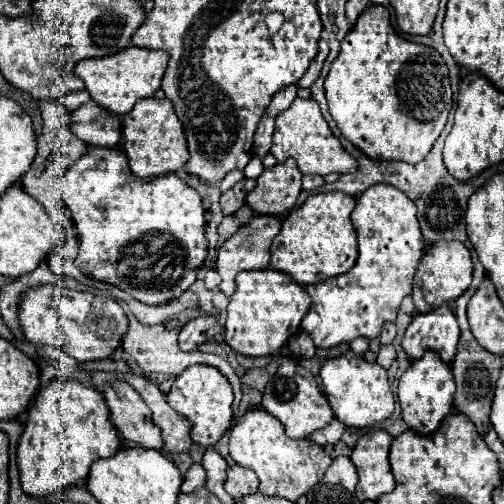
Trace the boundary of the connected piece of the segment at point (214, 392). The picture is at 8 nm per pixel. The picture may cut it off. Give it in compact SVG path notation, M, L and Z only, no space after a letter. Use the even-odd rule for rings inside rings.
M190 366L182 372L168 392L168 404L192 422L192 442L200 446L214 446L232 424L232 386L218 368Z

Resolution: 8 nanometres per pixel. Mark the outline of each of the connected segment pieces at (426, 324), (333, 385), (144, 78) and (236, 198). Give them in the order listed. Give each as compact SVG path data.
M442 304L428 314L416 314L402 338L402 350L410 360L418 360L426 350L434 350L446 364L456 356L460 328L454 312Z
M348 354L348 356L326 360L320 370L320 376L328 402L334 410L334 416L346 426L354 426L354 428L374 426L390 418L390 414L394 412L394 396L388 384L386 370L376 362L370 364L362 356Z
M128 46L112 56L80 60L74 68L74 74L84 80L86 90L102 108L108 108L112 114L122 116L132 110L136 100L154 96L156 90L160 90L166 66L168 66L168 54L164 50L146 50L138 46Z
M242 180L242 182L238 182L234 188L230 188L228 192L224 192L224 194L222 194L222 198L220 198L220 206L222 206L224 216L234 214L234 212L244 204L244 196L246 196L244 180Z

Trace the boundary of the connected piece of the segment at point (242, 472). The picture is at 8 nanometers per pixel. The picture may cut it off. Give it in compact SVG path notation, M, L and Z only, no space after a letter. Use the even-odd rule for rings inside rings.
M234 464L234 466L228 468L226 492L228 492L236 502L240 502L242 496L258 492L258 476L256 476L250 468L244 468L244 466Z

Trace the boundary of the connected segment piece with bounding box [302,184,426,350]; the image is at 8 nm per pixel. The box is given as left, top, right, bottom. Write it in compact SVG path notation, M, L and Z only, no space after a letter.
M374 184L362 192L352 212L352 224L358 234L358 260L352 270L306 286L312 306L302 328L310 332L316 348L328 350L358 336L378 338L382 326L396 320L402 298L412 292L416 266L426 250L416 206L396 186Z

